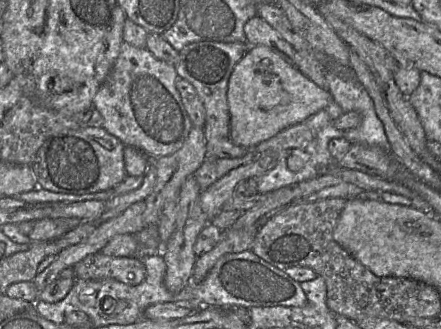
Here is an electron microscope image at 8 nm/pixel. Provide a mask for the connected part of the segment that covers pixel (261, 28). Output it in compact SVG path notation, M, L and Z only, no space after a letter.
M254 16L244 25L246 43L249 46L263 45L274 50L285 61L295 66L293 57L295 48L283 39L280 34L261 17Z

